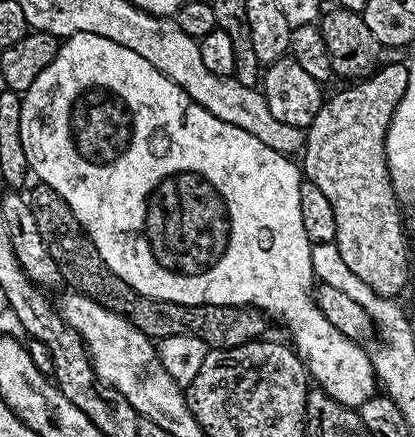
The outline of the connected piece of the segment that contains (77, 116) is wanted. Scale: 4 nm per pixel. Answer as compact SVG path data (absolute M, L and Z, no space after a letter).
M75 33L68 36L58 46L55 61L51 61L51 65L47 65L47 69L43 69L43 73L39 73L39 77L35 77L35 85L31 85L31 89L23 92L21 101L23 105L23 117L19 121L19 129L23 137L23 150L27 152L27 161L32 174L36 175L38 180L46 183L51 189L55 189L55 193L59 193L59 197L63 197L63 201L67 201L67 205L71 209L73 216L81 222L81 228L85 230L89 240L95 245L95 249L99 249L99 257L103 257L103 261L107 261L107 265L119 277L123 277L123 281L127 281L127 285L131 285L141 295L146 295L152 299L162 299L163 301L171 301L179 305L203 305L210 303L211 305L235 305L236 307L256 307L258 311L265 312L270 320L273 319L277 323L282 323L289 330L288 338L291 340L292 346L295 348L297 355L305 363L305 370L309 372L309 378L320 390L326 391L331 397L335 397L335 401L339 401L348 407L359 409L363 405L363 401L367 401L378 390L379 384L376 375L373 373L373 360L368 350L364 351L362 344L356 339L348 339L343 333L339 333L339 329L335 329L335 325L331 325L331 321L327 321L327 317L323 315L317 304L315 294L315 280L313 278L313 266L311 265L311 249L313 244L309 242L307 237L307 229L303 229L303 216L299 209L299 193L301 192L301 184L303 182L303 171L300 166L293 164L294 160L288 155L279 153L275 149L271 149L271 145L263 145L263 141L259 141L259 137L251 137L251 133L247 133L247 129L239 129L235 125L227 125L227 121L219 121L219 117L215 117L211 113L207 113L207 109L203 109L197 103L189 98L189 94L181 88L178 83L171 81L163 73L159 73L159 69L155 69L155 65L151 65L151 61L147 61L147 57L139 57L139 53L131 53L131 49L123 49L123 45L115 45L115 41L107 41L107 37L99 37L95 33Z

